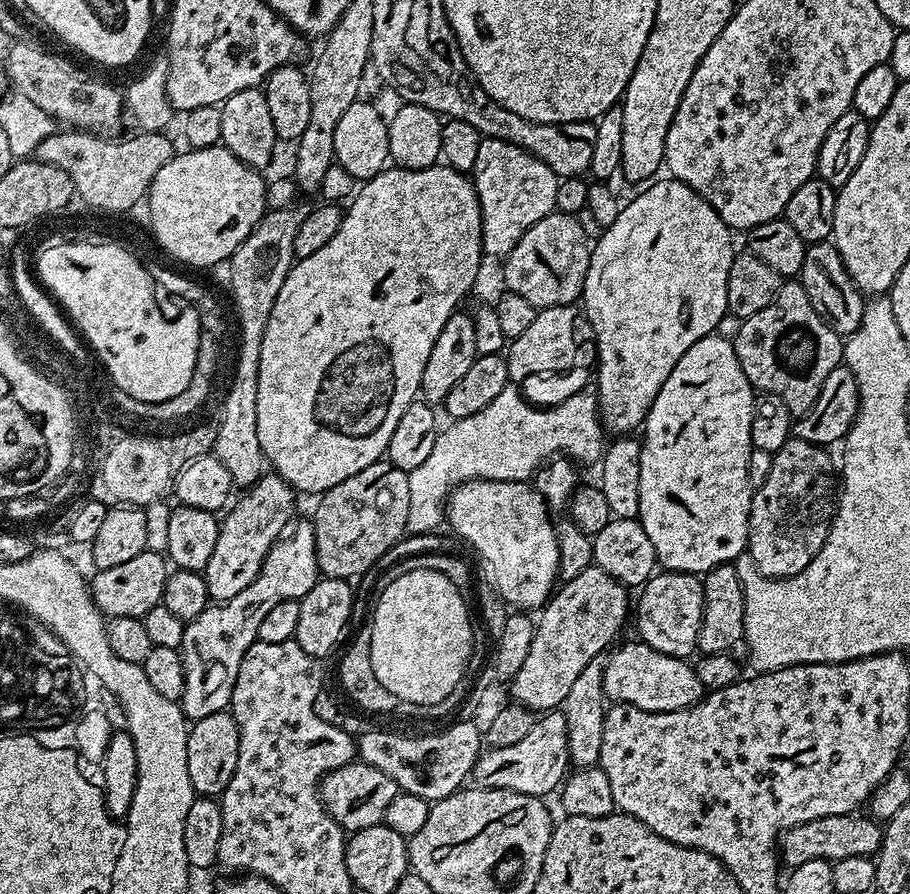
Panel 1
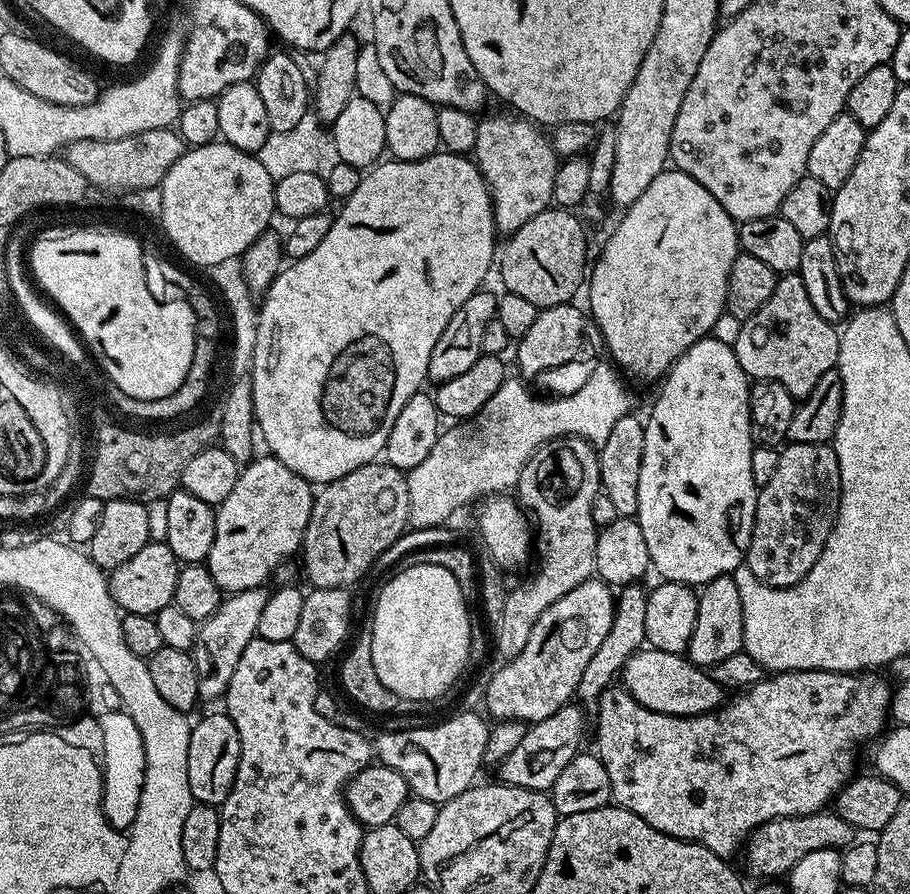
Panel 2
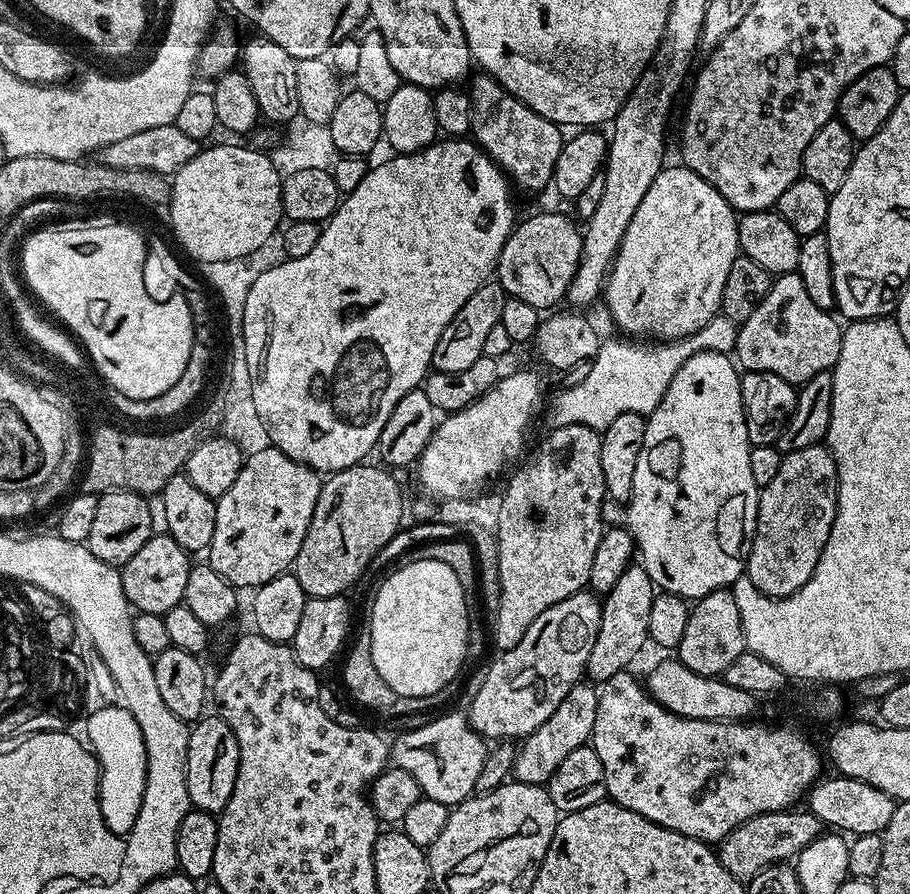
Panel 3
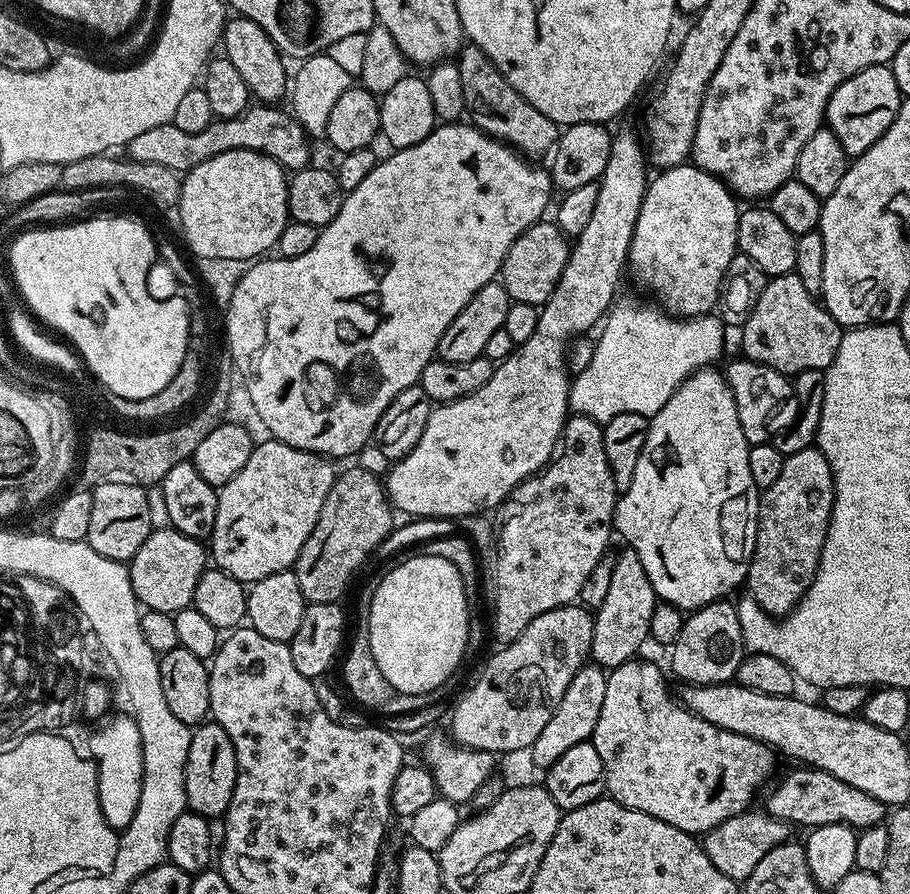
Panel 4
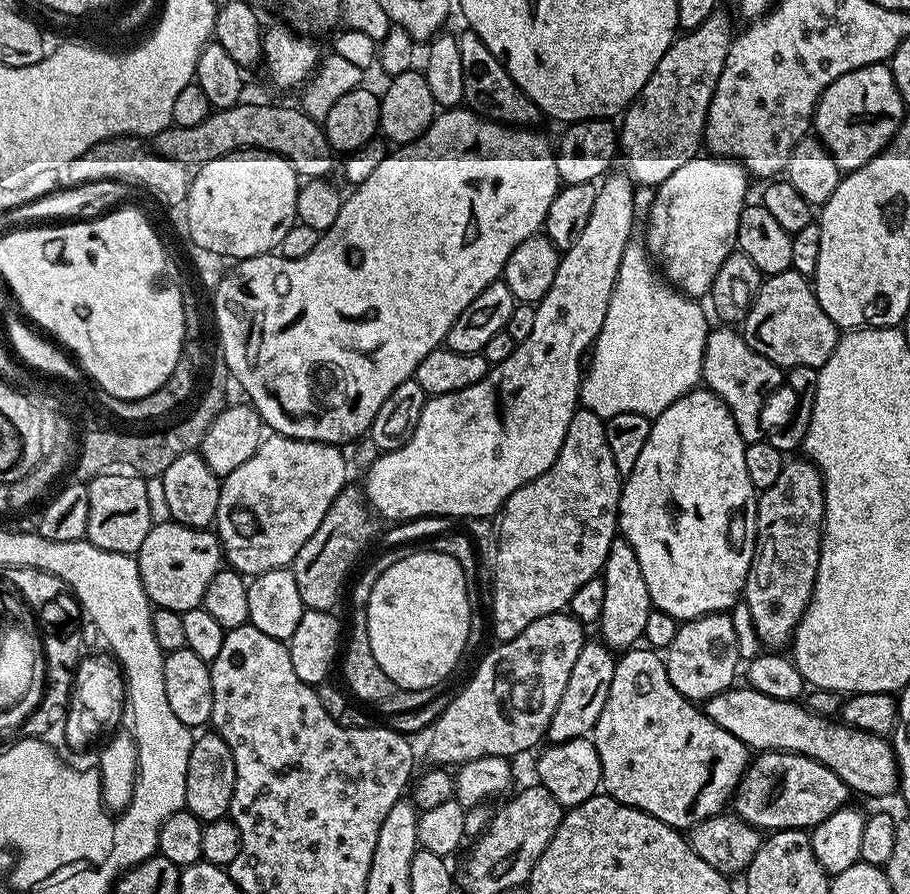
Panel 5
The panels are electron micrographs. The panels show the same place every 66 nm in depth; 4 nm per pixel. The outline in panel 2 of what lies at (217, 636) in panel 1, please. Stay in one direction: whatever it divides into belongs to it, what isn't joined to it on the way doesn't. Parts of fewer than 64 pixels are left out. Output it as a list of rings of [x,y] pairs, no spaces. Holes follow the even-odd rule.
[[[261,586],[245,592],[231,593],[227,598],[221,599],[215,614],[199,625],[196,643],[190,651],[197,670],[201,701],[219,701],[228,689],[234,666],[238,666],[238,658],[242,658],[242,650],[246,650],[250,641],[257,639],[258,618],[262,615],[262,606],[266,606],[270,595],[269,589],[266,589],[267,587]]]

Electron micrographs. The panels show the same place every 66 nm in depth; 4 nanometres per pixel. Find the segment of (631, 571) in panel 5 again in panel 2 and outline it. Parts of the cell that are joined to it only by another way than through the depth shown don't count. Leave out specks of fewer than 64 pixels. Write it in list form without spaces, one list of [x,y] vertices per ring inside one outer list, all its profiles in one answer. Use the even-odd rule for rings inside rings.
[[[639,583],[626,584],[619,589],[616,596],[616,609],[614,610],[614,622],[610,626],[610,631],[606,638],[602,638],[602,646],[598,646],[598,651],[594,653],[594,658],[590,658],[590,663],[586,666],[586,671],[582,674],[582,682],[578,682],[575,699],[579,701],[585,709],[595,709],[600,702],[600,695],[613,687],[612,680],[621,675],[624,670],[624,663],[645,647],[646,641],[646,602],[648,592],[640,589]]]

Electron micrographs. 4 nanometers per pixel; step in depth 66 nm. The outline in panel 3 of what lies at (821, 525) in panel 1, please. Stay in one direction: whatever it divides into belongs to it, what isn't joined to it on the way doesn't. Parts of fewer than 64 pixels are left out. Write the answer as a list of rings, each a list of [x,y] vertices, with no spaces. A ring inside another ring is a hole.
[[[823,443],[781,455],[778,474],[770,481],[770,486],[760,489],[756,529],[752,535],[753,548],[748,552],[746,574],[750,582],[754,582],[757,592],[762,592],[765,596],[788,596],[810,582],[814,566],[818,566],[818,558],[822,558],[826,538],[830,538],[830,530],[836,521],[839,489],[836,460]]]

